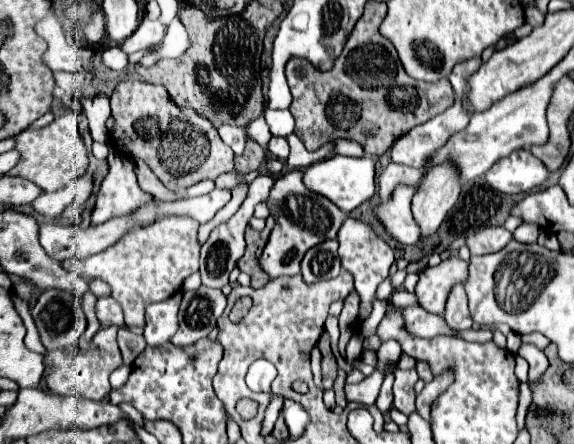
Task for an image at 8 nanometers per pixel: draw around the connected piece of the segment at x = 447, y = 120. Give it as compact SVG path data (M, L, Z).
M454 102L444 114L438 114L426 124L420 124L408 134L400 136L400 140L396 140L390 150L392 160L420 168L420 164L424 164L424 160L428 160L428 156L432 156L432 152L436 152L436 148L440 148L440 144L452 136L452 132L464 128L468 120L468 112L464 112L464 108Z

